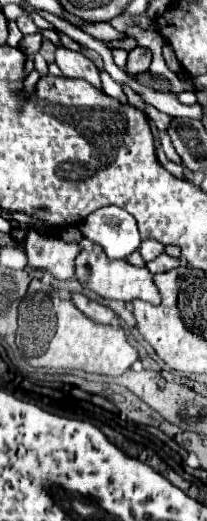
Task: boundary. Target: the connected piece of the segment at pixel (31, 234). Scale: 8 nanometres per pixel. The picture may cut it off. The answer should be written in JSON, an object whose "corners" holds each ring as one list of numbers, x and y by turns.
{"corners":[[28,228,24,250,32,268,48,270,58,280,74,276,74,258,80,252,78,244,68,244,54,234,42,234,36,228]]}

